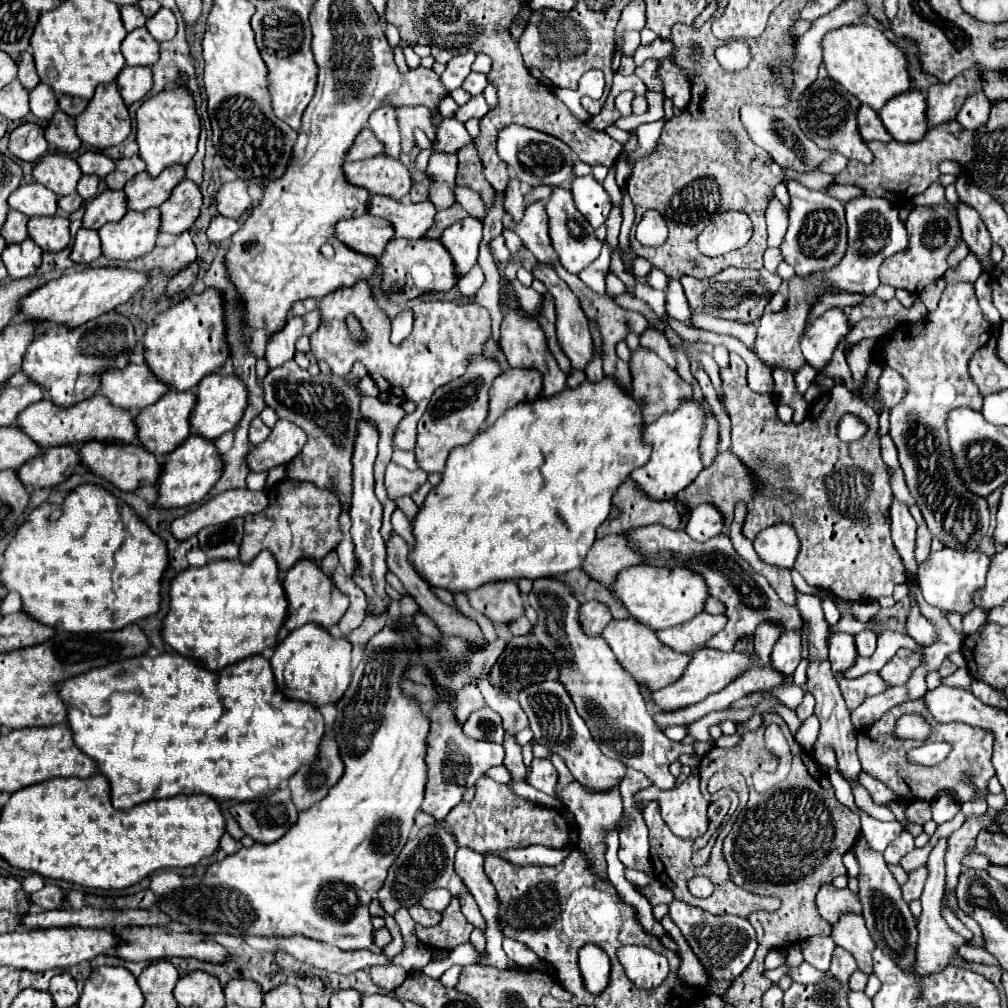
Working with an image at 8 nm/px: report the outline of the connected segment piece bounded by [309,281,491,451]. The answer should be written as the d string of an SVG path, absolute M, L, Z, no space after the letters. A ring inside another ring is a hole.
M357 281L357 285L351 285L349 289L335 289L333 293L321 297L319 309L321 309L321 325L309 337L311 351L317 359L327 361L331 371L341 377L345 377L351 371L353 363L359 361L367 367L367 373L377 383L379 391L385 391L395 397L411 399L417 405L413 413L401 419L395 431L395 445L405 451L411 451L415 447L417 423L425 413L433 391L461 377L471 357L481 355L483 345L491 339L491 319L485 307L477 305L475 301L467 301L467 303L429 301L429 303L419 303L413 309L415 325L409 335L409 343L393 345L389 341L389 333L391 333L389 317L381 311L377 301L373 299L371 287L365 281ZM347 313L355 313L357 319L363 321L363 327L369 333L363 345L353 343L345 325Z

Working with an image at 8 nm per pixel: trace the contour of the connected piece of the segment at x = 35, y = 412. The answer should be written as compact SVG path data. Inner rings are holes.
M93 395L77 405L71 405L69 409L59 409L57 405L49 403L49 399L41 399L17 415L15 427L21 429L43 449L55 445L77 447L87 441L107 441L119 445L137 443L137 427L133 421L133 413L113 407L103 395Z

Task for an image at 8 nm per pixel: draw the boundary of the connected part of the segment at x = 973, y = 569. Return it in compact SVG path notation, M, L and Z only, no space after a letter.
M941 549L937 553L931 553L929 559L925 559L917 569L917 581L919 589L929 605L935 605L943 611L957 611L967 613L973 609L971 597L973 593L985 585L985 573L989 569L989 557L981 551L953 551L953 549Z

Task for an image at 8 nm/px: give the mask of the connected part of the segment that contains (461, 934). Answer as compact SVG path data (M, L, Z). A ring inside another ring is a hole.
M453 895L451 901L443 911L443 921L437 927L421 927L415 925L417 939L429 949L445 949L451 951L457 945L469 941L469 923L460 911L459 900Z

